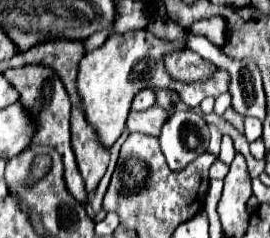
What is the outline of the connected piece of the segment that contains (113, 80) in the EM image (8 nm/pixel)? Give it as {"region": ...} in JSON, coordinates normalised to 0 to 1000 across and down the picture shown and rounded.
{"region":[[[478,130],[456,147],[411,139],[367,206],[330,214],[300,248],[285,374],[315,441],[322,508],[359,542],[359,567],[374,576],[374,601],[389,618],[411,618],[448,576],[485,458],[485,424],[515,382],[544,366],[648,382],[663,416],[707,458],[737,450],[737,433],[759,408],[811,408],[819,391],[841,382],[848,307],[833,290],[804,290],[774,332],[752,332],[737,349],[670,349],[633,332],[633,315],[604,273],[604,239],[633,214],[670,214],[670,206],[685,206],[685,172],[611,172],[544,130]]]}

